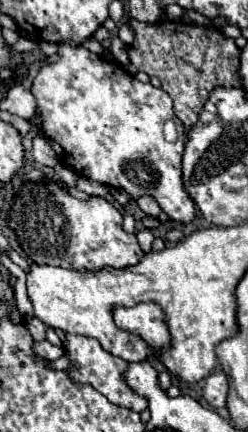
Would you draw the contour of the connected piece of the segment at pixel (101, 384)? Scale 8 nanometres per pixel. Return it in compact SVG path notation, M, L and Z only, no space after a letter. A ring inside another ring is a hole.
M67 333L65 343L63 343L63 351L65 351L65 355L71 361L71 367L69 367L67 375L75 383L91 385L93 389L103 393L111 403L127 407L127 409L133 409L133 411L145 411L149 407L149 403L145 403L145 399L141 399L141 395L137 395L135 391L129 391L129 387L125 387L125 379L121 379L121 371L125 371L125 361L121 357L105 353L97 339L91 339L91 337L85 337L85 335L69 335Z

